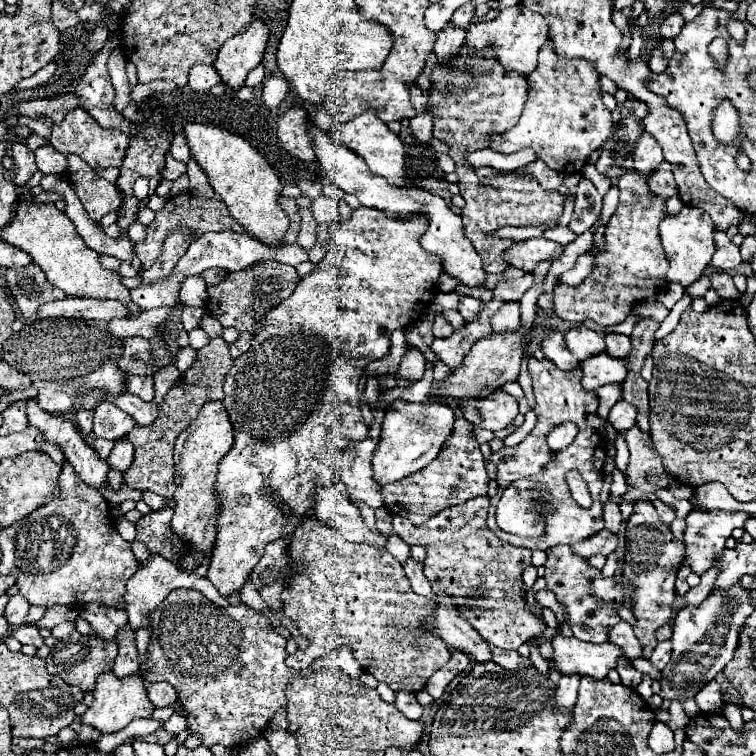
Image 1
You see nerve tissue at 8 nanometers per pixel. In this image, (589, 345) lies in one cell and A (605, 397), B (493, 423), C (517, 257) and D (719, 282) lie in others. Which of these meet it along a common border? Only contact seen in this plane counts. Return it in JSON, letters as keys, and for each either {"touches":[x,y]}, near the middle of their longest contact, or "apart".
{"A":"apart","B":"apart","C":"apart","D":"apart"}

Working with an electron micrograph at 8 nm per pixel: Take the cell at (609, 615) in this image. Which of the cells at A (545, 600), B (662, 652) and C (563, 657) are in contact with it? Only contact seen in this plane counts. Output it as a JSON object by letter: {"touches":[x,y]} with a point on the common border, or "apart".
{"A":{"touches":[554,595]},"B":"apart","C":{"touches":[589,642]}}

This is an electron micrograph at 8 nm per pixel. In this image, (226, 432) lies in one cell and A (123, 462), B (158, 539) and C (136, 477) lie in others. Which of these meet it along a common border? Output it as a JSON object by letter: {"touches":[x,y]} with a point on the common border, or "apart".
{"A":"apart","B":{"touches":[179,538]},"C":{"touches":[176,439]}}

